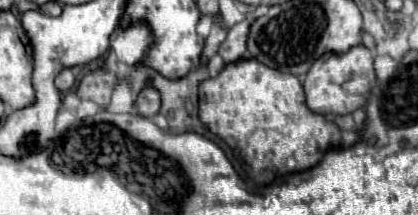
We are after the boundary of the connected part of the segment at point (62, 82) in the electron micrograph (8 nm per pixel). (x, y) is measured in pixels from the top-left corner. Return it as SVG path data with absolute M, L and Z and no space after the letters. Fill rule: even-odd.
M62 69L58 75L56 75L56 79L54 79L54 85L60 89L60 91L70 91L72 87L74 87L74 75L72 75L72 71L70 69Z

